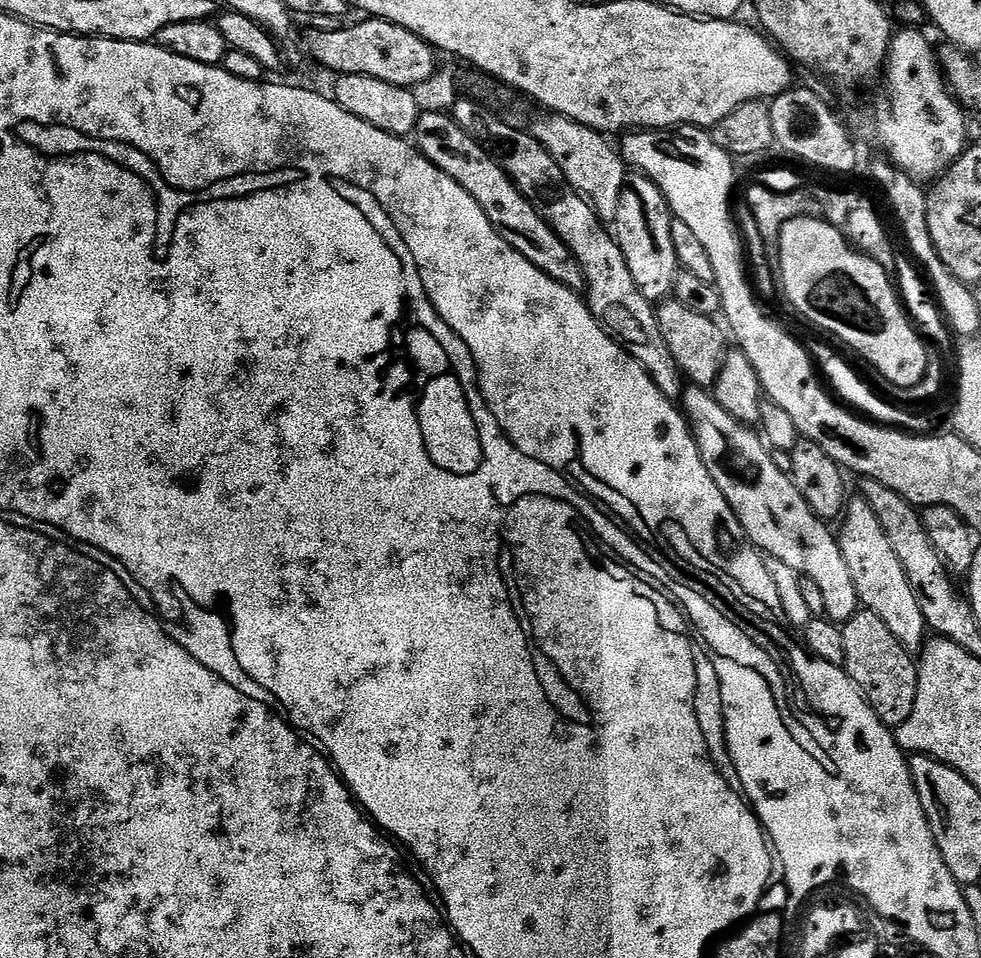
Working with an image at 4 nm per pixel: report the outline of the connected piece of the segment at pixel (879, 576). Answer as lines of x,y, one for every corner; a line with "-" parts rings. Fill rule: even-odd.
863,498
855,499
847,501
842,523
839,525
839,527
841,526
840,532
838,528
838,539
840,553
850,570
850,578
854,578
854,586
860,595
860,603
867,611
878,614
878,618
882,618
882,622
886,622
890,634
894,634
894,638
898,638
898,642
907,652
919,653
926,643
926,635
924,636
926,625
922,606
918,606
918,598
906,578
906,570
902,566
902,562
898,562
898,554
894,554
894,546
890,546
890,538
886,538
886,530
882,530
882,522
878,522
878,514
874,514
872,507

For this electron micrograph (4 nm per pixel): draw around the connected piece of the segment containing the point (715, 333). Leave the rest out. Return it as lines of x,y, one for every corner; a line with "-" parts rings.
674,298
663,301
656,308
656,317
658,330
662,330
662,338
666,338
666,346
670,346
670,354
674,354
674,362
678,362
687,383
698,388
711,389
715,385
726,355
725,329
720,329
713,317
694,314

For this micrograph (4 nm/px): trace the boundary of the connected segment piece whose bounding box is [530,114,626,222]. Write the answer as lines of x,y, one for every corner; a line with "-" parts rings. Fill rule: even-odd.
540,114
530,125
530,131
538,142
558,162
559,169
566,176
570,187
591,204
592,209
600,215
601,220
611,222
614,214
618,214
618,198
622,192
622,182
626,175
624,157
620,155
617,145
612,144
603,132
582,126
565,116

